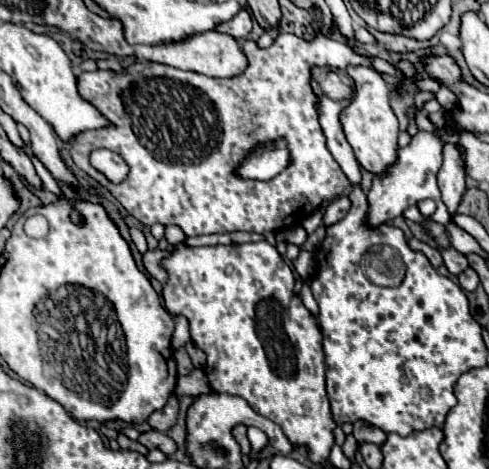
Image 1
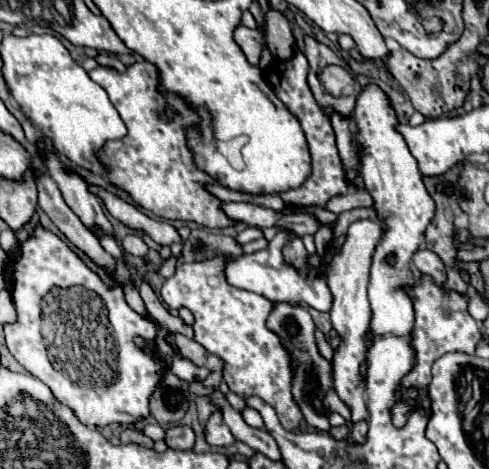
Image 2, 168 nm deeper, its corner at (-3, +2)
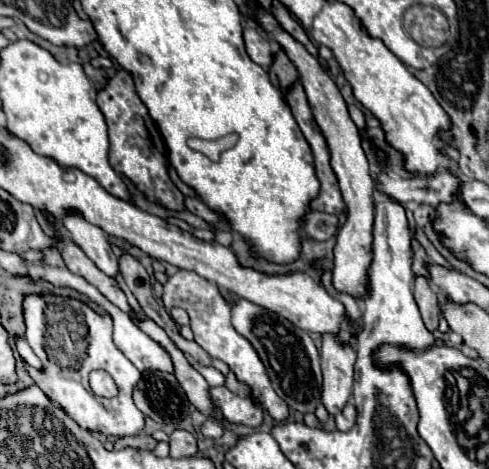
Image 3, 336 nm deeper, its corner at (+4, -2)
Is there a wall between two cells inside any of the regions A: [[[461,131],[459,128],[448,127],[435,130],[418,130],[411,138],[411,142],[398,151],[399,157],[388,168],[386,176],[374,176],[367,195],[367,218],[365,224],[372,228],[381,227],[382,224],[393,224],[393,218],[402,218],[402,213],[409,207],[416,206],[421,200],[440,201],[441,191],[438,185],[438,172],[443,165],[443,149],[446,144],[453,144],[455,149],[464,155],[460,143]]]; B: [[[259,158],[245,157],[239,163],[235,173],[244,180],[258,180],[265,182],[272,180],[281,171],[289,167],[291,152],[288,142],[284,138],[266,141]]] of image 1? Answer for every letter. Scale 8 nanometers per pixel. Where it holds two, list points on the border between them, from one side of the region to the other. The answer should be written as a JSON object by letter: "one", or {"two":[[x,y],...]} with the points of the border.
{"A":"one","B":"one"}

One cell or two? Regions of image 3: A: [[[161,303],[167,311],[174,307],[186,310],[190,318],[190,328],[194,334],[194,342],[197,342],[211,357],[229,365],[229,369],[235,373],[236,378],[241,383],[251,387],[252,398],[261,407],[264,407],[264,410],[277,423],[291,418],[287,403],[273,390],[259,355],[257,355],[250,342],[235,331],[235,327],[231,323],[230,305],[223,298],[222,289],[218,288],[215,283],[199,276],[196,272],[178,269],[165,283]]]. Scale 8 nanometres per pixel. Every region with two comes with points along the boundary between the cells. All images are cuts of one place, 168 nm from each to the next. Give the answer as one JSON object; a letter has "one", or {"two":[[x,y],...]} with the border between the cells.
{"A":"one"}

